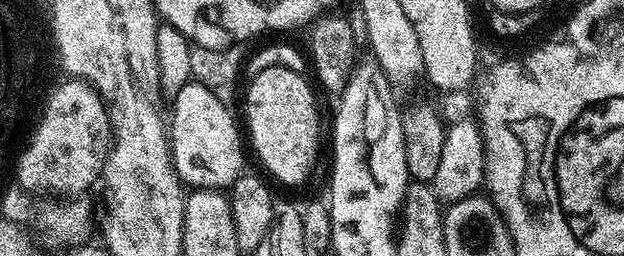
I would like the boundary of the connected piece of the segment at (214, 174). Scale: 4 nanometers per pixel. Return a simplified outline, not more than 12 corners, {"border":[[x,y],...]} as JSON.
{"border":[[193,80],[168,118],[170,155],[190,188],[243,173],[231,107]]}

